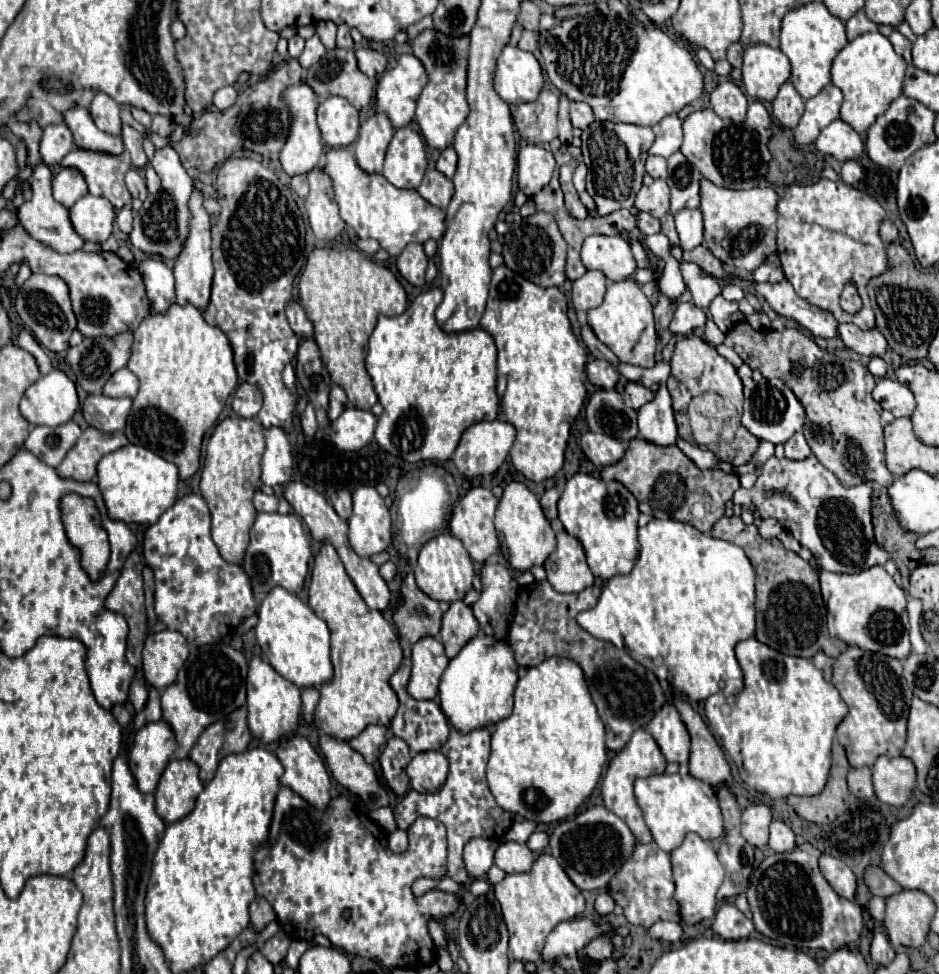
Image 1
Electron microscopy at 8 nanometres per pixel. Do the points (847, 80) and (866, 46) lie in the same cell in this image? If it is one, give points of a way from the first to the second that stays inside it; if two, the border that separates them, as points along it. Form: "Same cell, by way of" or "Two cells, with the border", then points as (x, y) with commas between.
Same cell, by way of (863, 66)

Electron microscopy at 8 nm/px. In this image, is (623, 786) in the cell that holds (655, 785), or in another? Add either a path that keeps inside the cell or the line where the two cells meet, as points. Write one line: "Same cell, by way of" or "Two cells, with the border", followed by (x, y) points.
Two cells, with the border (653, 841), (653, 835), (643, 818), (643, 813), (635, 798), (635, 782), (639, 778), (648, 778), (649, 776), (665, 773)

